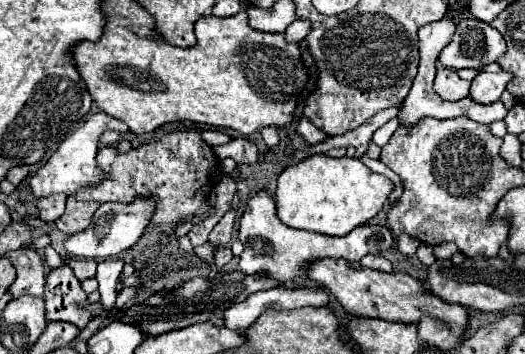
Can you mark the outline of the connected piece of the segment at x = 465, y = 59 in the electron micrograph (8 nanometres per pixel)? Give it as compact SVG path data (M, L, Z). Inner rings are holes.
M465 18L457 26L451 44L441 50L439 62L449 70L481 70L483 64L499 60L505 50L505 40L495 28L491 28L487 22Z

